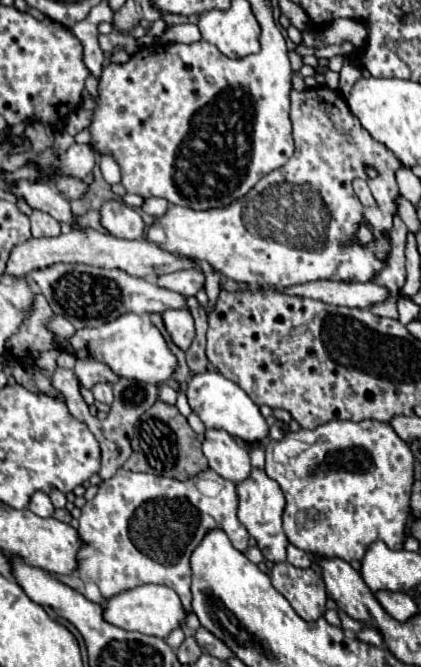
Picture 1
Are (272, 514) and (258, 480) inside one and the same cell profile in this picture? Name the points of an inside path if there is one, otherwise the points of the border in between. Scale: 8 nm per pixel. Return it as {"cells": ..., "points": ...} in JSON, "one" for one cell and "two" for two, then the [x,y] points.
{"cells":"one","points":[[277,509]]}

